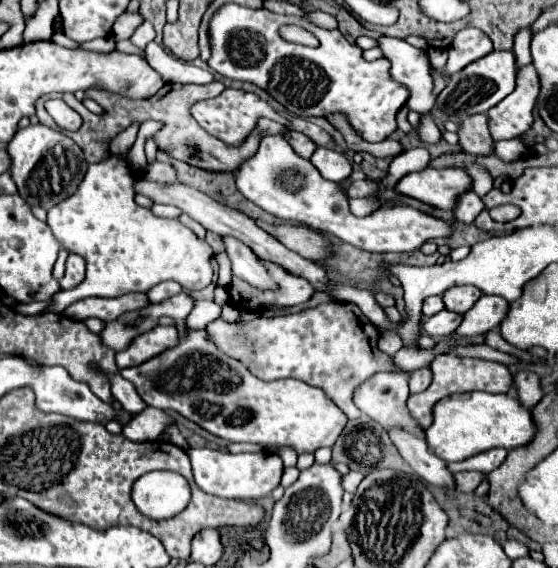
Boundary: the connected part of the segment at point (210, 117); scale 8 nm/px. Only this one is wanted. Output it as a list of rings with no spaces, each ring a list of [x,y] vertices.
[[[225,88],[217,98],[197,102],[197,104],[191,108],[191,114],[193,114],[193,118],[195,118],[211,136],[223,140],[223,142],[229,144],[229,146],[241,146],[243,140],[251,134],[251,130],[255,128],[255,124],[257,124],[261,118],[269,118],[269,120],[281,122],[281,124],[285,124],[285,126],[289,124],[289,120],[287,120],[285,116],[281,116],[277,110],[273,110],[273,108],[271,108],[265,100],[261,100],[257,94],[233,88]]]

